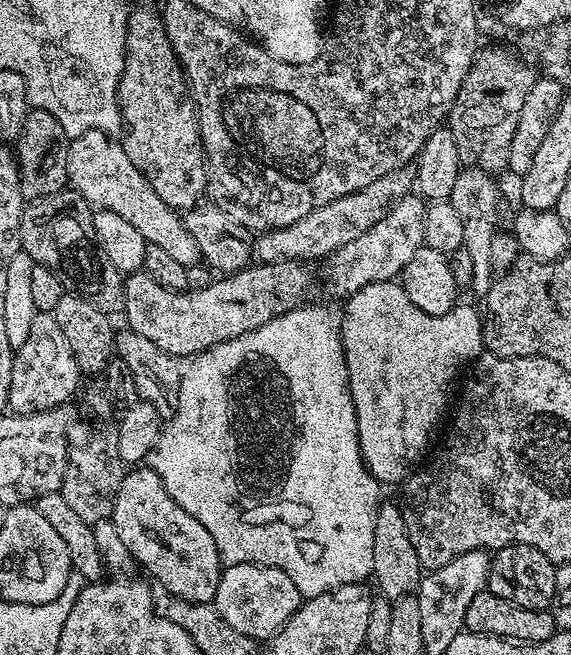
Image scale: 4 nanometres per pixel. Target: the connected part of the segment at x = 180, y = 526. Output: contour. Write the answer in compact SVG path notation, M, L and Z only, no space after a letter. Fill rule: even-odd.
M132 466L125 471L111 522L118 526L118 538L130 550L133 561L139 567L141 564L169 592L169 597L191 604L215 601L222 571L218 546L214 546L210 530L174 502L153 468Z

